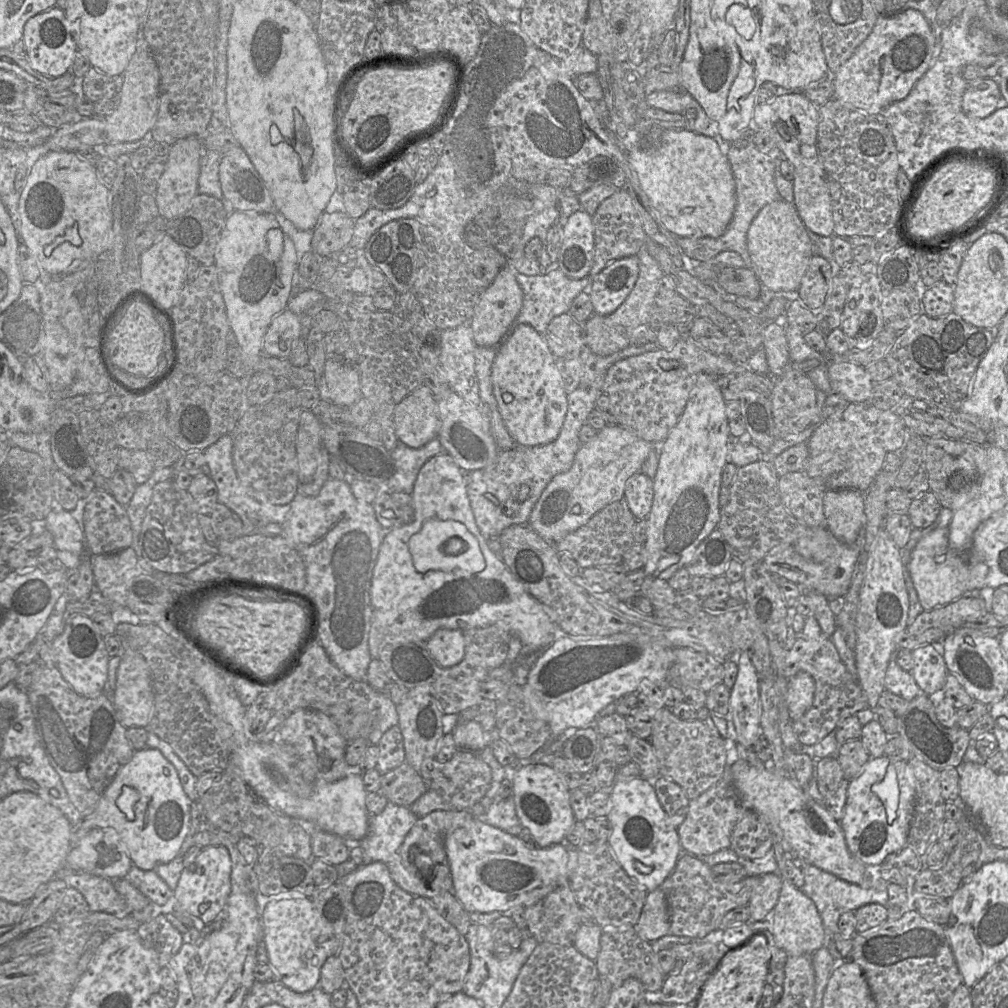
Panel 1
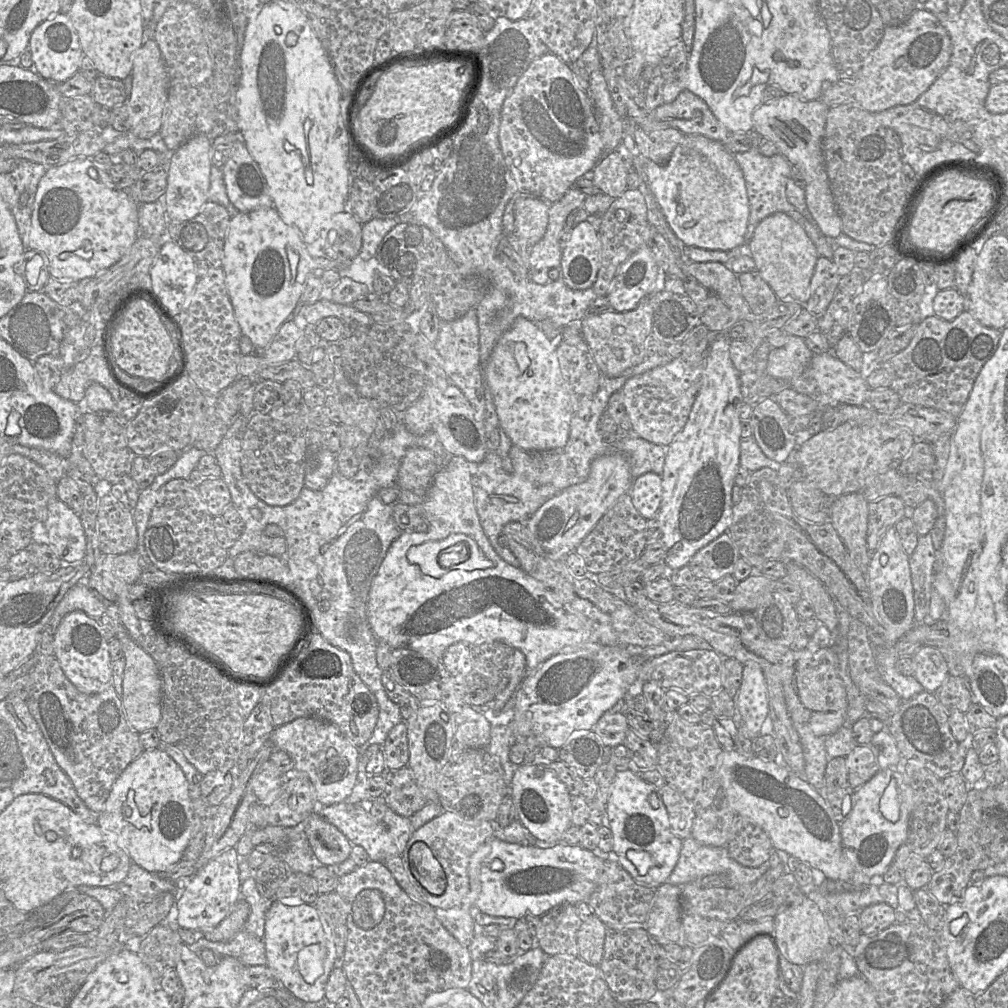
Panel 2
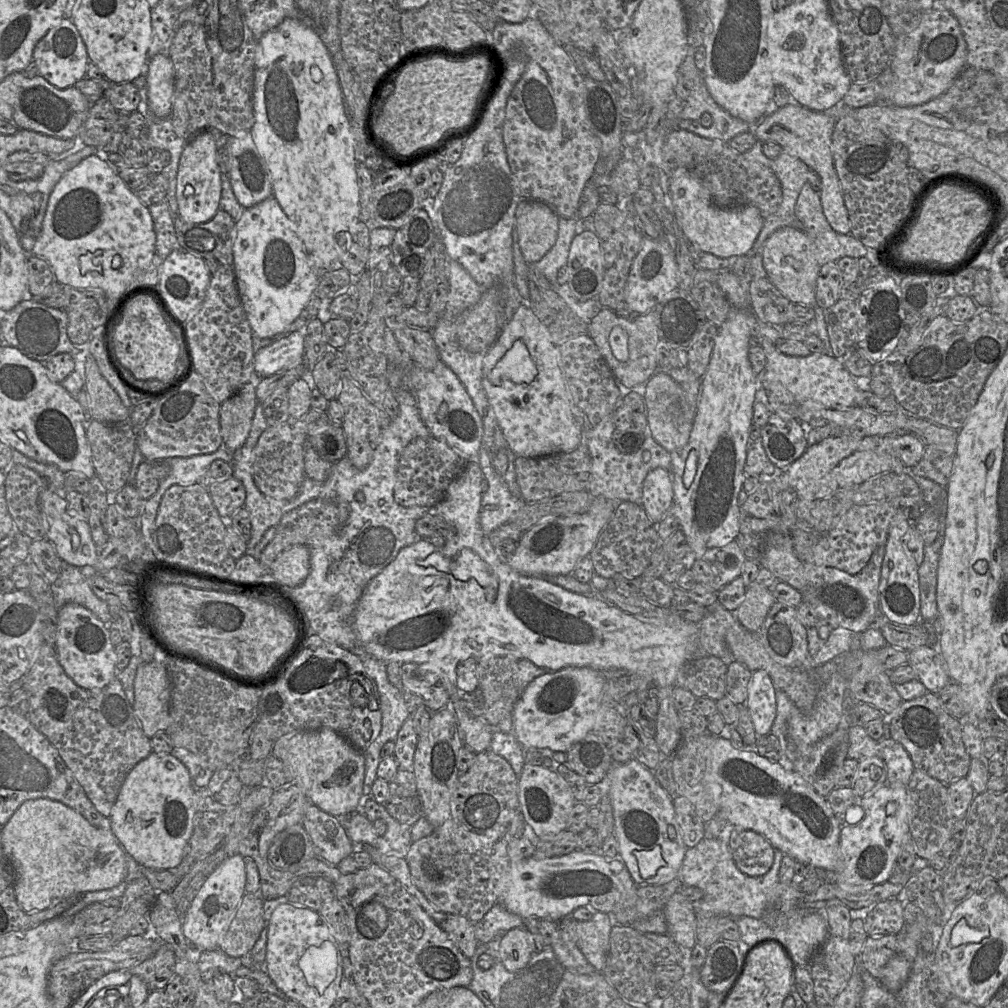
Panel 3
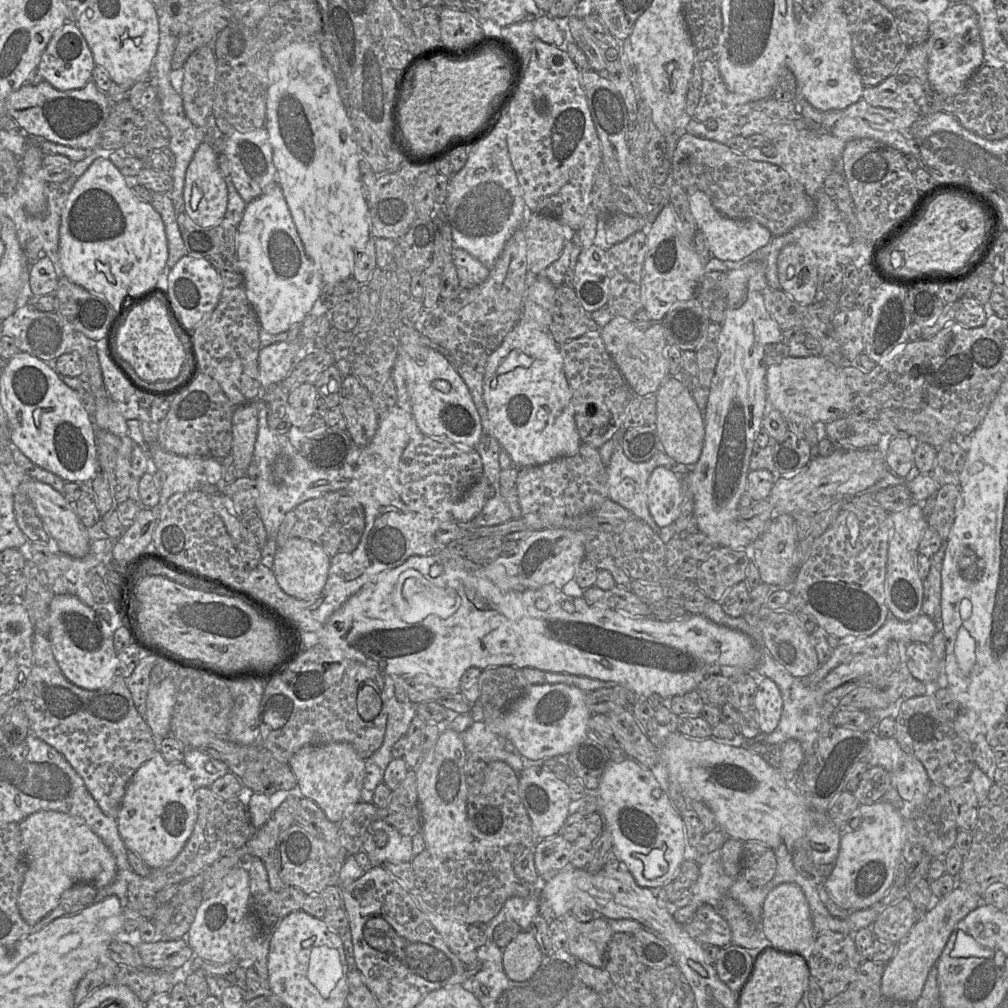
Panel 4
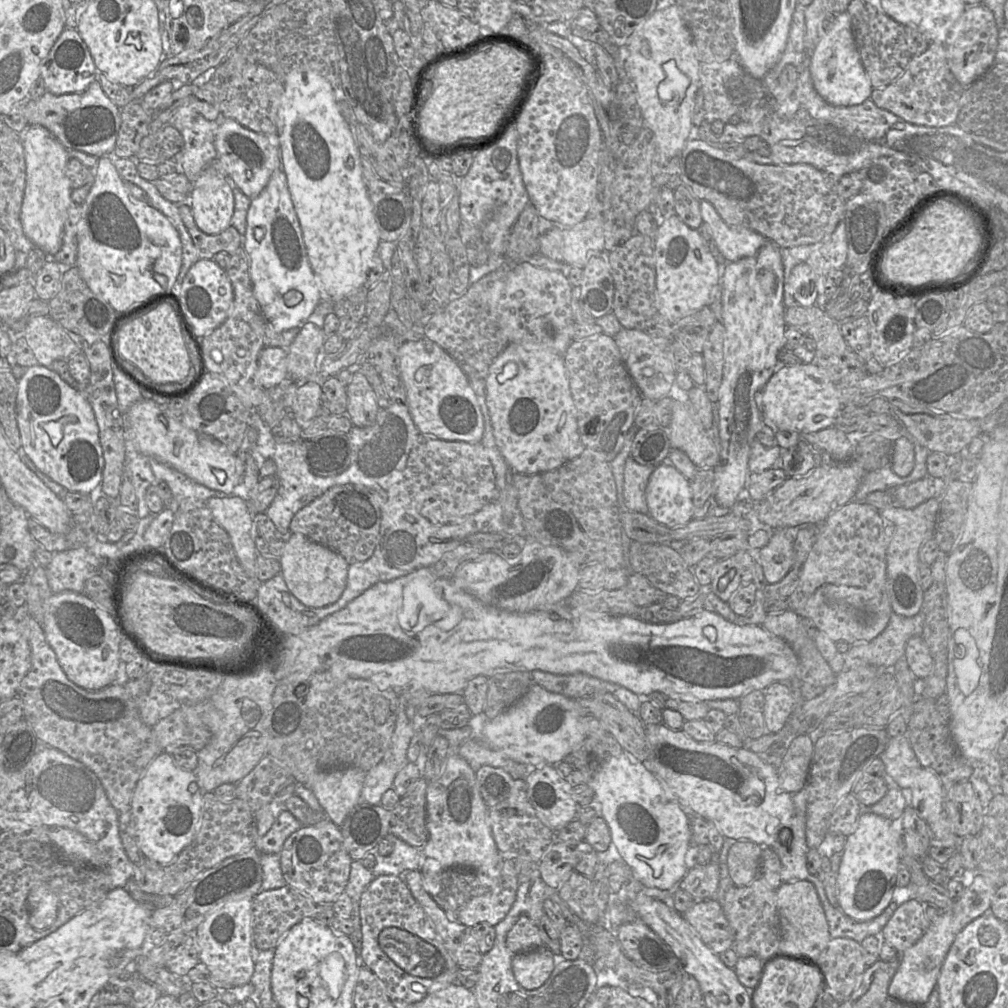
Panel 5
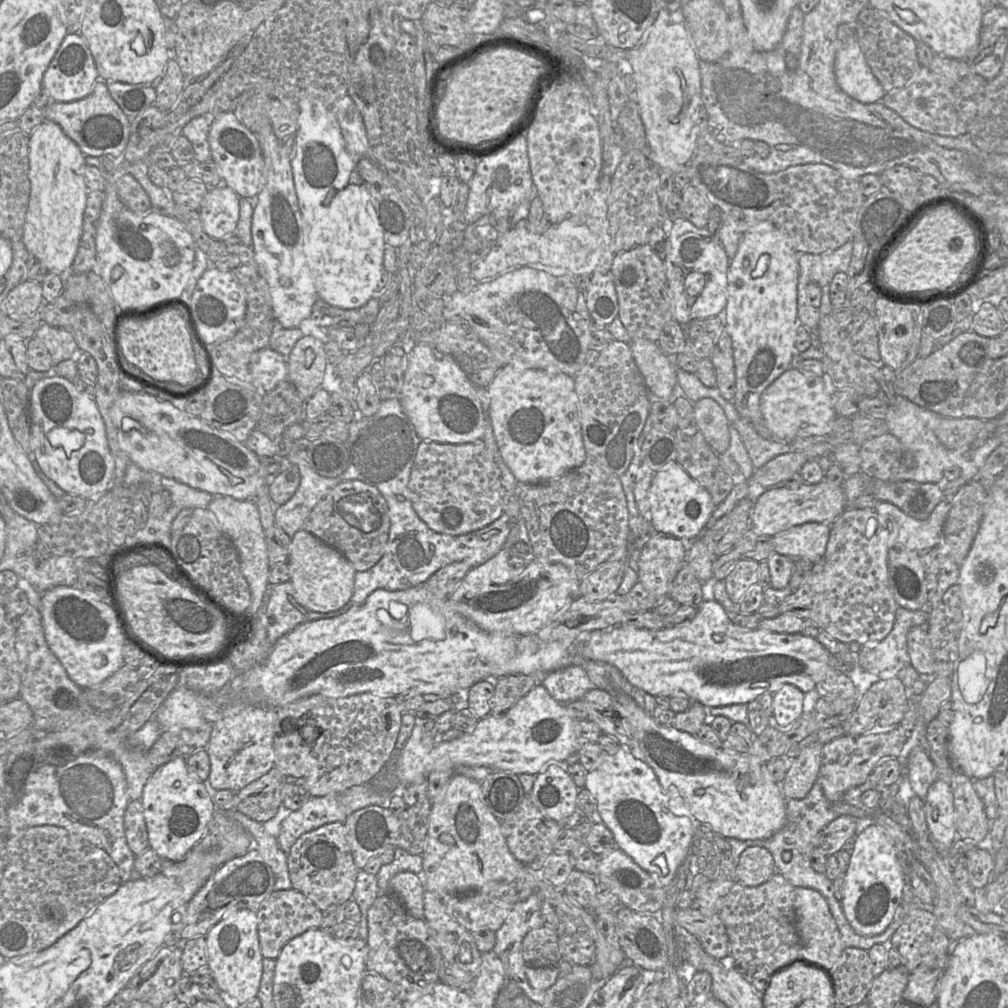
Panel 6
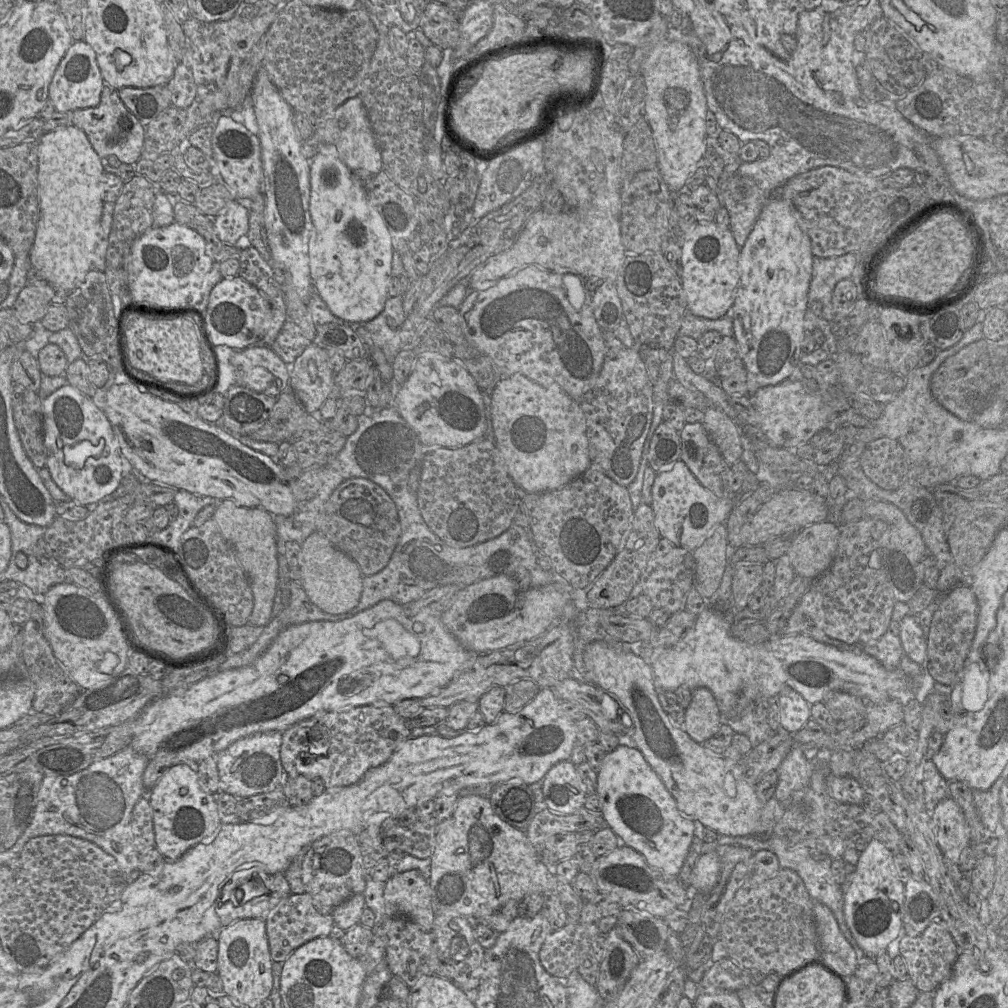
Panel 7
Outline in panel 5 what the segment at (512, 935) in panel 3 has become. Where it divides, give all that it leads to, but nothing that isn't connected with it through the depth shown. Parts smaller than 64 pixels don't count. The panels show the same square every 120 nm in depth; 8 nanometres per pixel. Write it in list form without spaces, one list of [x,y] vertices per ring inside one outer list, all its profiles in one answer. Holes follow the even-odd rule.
[[[546,947],[517,953],[512,959],[512,972],[517,983],[527,990],[541,987],[551,975],[558,957]]]

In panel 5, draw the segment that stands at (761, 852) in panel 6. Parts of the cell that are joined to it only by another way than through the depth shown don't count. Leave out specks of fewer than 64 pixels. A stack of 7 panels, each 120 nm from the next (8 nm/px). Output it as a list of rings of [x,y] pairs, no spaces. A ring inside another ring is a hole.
[[[737,841],[731,846],[727,866],[734,886],[747,886],[759,877],[762,849],[751,841]]]

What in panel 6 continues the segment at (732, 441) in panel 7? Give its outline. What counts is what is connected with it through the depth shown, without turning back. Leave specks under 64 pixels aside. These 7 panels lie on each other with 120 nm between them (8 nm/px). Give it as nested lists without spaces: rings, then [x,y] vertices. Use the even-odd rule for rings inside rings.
[[[702,398],[694,403],[694,424],[715,453],[720,455],[727,452],[730,446],[730,422],[715,400]]]

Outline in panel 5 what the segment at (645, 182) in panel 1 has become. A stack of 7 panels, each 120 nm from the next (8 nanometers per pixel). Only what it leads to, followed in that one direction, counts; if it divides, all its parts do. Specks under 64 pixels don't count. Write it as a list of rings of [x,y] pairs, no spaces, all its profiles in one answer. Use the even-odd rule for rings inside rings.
[[[700,201],[700,211],[703,223],[708,225],[719,252],[728,262],[755,255],[768,242],[755,231],[729,226],[708,201]]]

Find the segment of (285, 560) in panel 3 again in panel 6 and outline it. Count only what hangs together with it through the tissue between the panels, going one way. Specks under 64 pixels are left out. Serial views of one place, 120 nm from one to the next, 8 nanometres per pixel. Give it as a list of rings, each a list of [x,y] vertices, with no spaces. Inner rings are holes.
[[[299,530],[291,538],[287,565],[292,583],[301,602],[310,610],[328,613],[343,608],[354,592],[356,570],[337,549],[325,544],[313,534]]]

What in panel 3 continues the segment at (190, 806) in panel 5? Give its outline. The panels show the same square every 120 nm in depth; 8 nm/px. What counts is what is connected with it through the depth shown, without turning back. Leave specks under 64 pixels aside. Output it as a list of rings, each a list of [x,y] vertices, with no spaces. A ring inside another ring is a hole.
[[[152,751],[126,775],[109,819],[115,838],[141,867],[173,871],[185,856],[195,811],[195,789],[186,766],[169,753]]]

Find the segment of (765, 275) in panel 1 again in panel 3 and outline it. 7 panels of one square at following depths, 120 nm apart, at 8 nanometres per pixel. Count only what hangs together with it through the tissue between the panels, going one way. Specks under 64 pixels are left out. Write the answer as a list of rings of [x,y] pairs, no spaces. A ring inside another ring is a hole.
[[[787,226],[775,230],[763,243],[761,251],[767,278],[782,295],[792,303],[815,305],[816,280],[820,266],[802,229]]]

